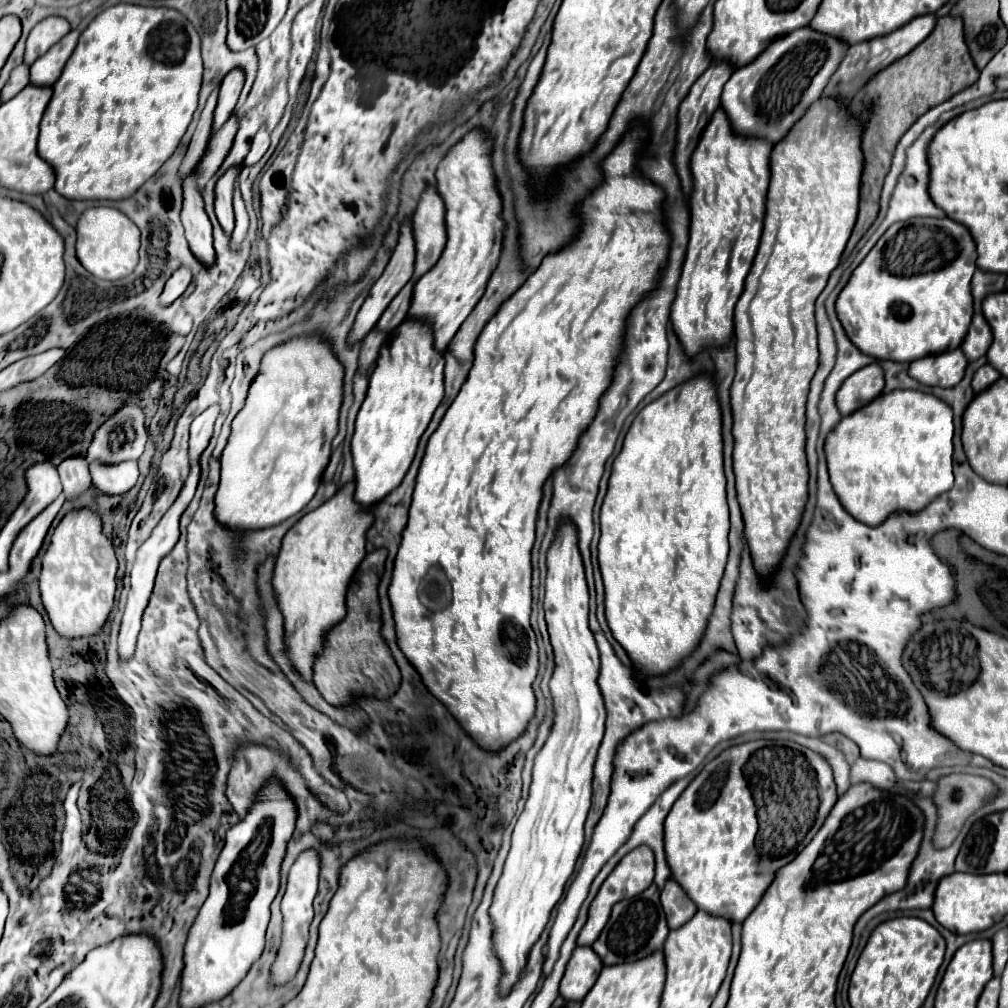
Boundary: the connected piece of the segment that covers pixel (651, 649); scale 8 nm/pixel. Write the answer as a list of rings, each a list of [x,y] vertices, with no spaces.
[[[700,373],[674,389],[666,391],[662,397],[656,401],[648,403],[632,421],[622,451],[614,459],[612,465],[612,475],[608,481],[608,493],[604,497],[602,509],[600,509],[600,545],[598,545],[598,561],[600,561],[600,571],[606,587],[606,619],[612,629],[614,639],[628,651],[638,677],[646,675],[656,675],[656,673],[666,673],[674,669],[680,659],[692,653],[692,649],[700,641],[700,633],[704,633],[704,621],[708,621],[708,613],[712,613],[712,601],[716,599],[716,589],[720,585],[720,577],[724,575],[724,565],[728,557],[728,505],[726,505],[726,477],[724,477],[724,467],[722,467],[722,411],[718,403],[718,391],[716,383],[708,373]]]

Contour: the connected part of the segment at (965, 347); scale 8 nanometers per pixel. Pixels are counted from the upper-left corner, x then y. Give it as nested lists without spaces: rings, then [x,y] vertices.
[[[976,313],[972,317],[970,329],[968,329],[968,333],[966,333],[960,349],[964,351],[964,355],[968,357],[968,361],[974,361],[974,359],[980,359],[988,351],[990,343],[992,343],[992,331],[990,331],[988,323],[984,321],[984,315]]]

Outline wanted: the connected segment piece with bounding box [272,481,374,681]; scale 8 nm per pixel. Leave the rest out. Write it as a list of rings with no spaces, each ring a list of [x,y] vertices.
[[[354,483],[342,485],[334,497],[322,503],[318,509],[306,513],[282,539],[282,551],[274,565],[272,587],[278,599],[278,605],[284,615],[284,629],[286,629],[286,645],[290,659],[296,671],[306,679],[312,681],[312,653],[320,649],[320,633],[328,629],[328,625],[336,625],[340,617],[344,617],[344,589],[348,589],[348,581],[356,571],[356,565],[366,557],[366,531],[374,523],[374,507],[364,507],[354,501]]]

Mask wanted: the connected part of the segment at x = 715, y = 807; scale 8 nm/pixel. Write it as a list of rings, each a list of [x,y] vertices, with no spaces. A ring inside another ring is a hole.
[[[758,739],[758,741],[732,745],[724,749],[716,759],[712,759],[692,779],[692,783],[678,797],[678,801],[674,803],[674,807],[666,817],[664,843],[666,843],[668,865],[672,869],[672,875],[684,887],[684,891],[692,895],[692,901],[698,905],[698,909],[742,923],[762,899],[776,871],[786,863],[790,863],[796,857],[796,853],[802,851],[812,841],[812,837],[822,827],[826,815],[834,807],[836,799],[838,793],[836,793],[832,767],[820,753],[792,741]],[[754,751],[758,761],[756,773],[770,773],[770,777],[780,777],[776,779],[780,781],[778,791],[760,791],[760,793],[772,793],[772,817],[768,817],[768,823],[764,823],[768,829],[772,829],[770,835],[760,833],[762,823],[758,821],[758,807],[754,805],[752,791],[744,777],[744,765]]]

